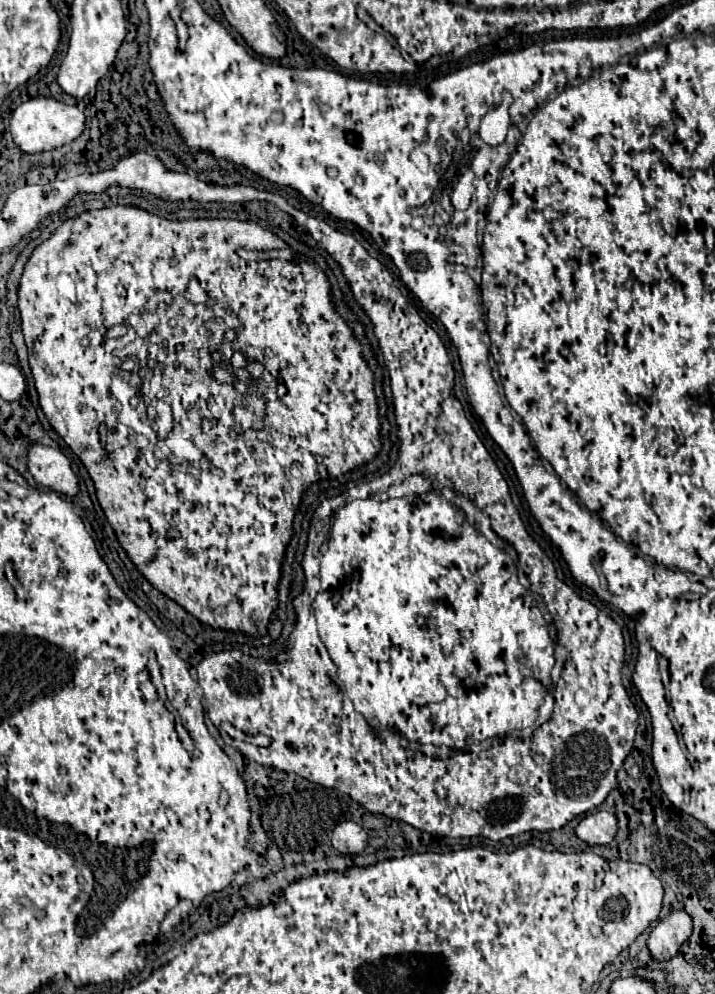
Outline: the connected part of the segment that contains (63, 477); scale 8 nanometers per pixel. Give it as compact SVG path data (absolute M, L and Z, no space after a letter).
M33 444L29 448L27 468L41 486L47 486L53 492L61 492L65 496L77 496L79 492L77 476L73 474L67 456L61 454L59 450Z

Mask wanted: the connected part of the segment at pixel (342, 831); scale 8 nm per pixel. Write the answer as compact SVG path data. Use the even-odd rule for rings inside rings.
M341 821L333 830L333 848L341 854L361 854L368 844L368 833L353 821Z

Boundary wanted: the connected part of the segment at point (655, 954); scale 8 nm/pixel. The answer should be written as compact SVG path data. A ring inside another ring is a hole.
M671 912L663 918L647 938L647 948L655 962L671 960L679 954L681 946L689 940L693 922L685 912Z

